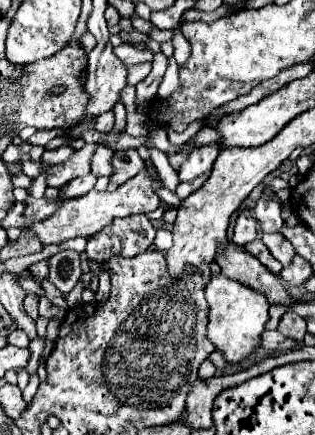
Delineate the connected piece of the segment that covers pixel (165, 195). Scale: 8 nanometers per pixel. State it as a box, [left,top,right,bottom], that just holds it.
[153,180,181,207]

